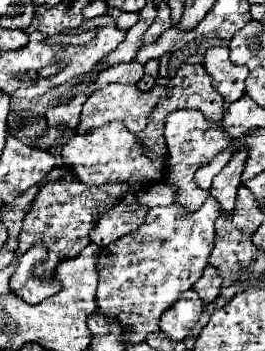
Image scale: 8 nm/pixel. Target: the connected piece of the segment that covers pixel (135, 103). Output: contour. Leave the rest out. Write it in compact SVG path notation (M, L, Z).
M167 79L159 81L155 85L155 89L143 93L137 89L137 85L119 85L119 83L109 83L105 85L103 89L97 89L91 93L91 97L83 103L83 109L81 109L81 117L79 117L79 125L75 129L75 133L89 133L97 127L103 127L111 121L121 121L131 133L139 133L145 123L147 123L147 117L149 113L153 111L153 107L157 105L159 97L165 93L165 87L169 87Z

